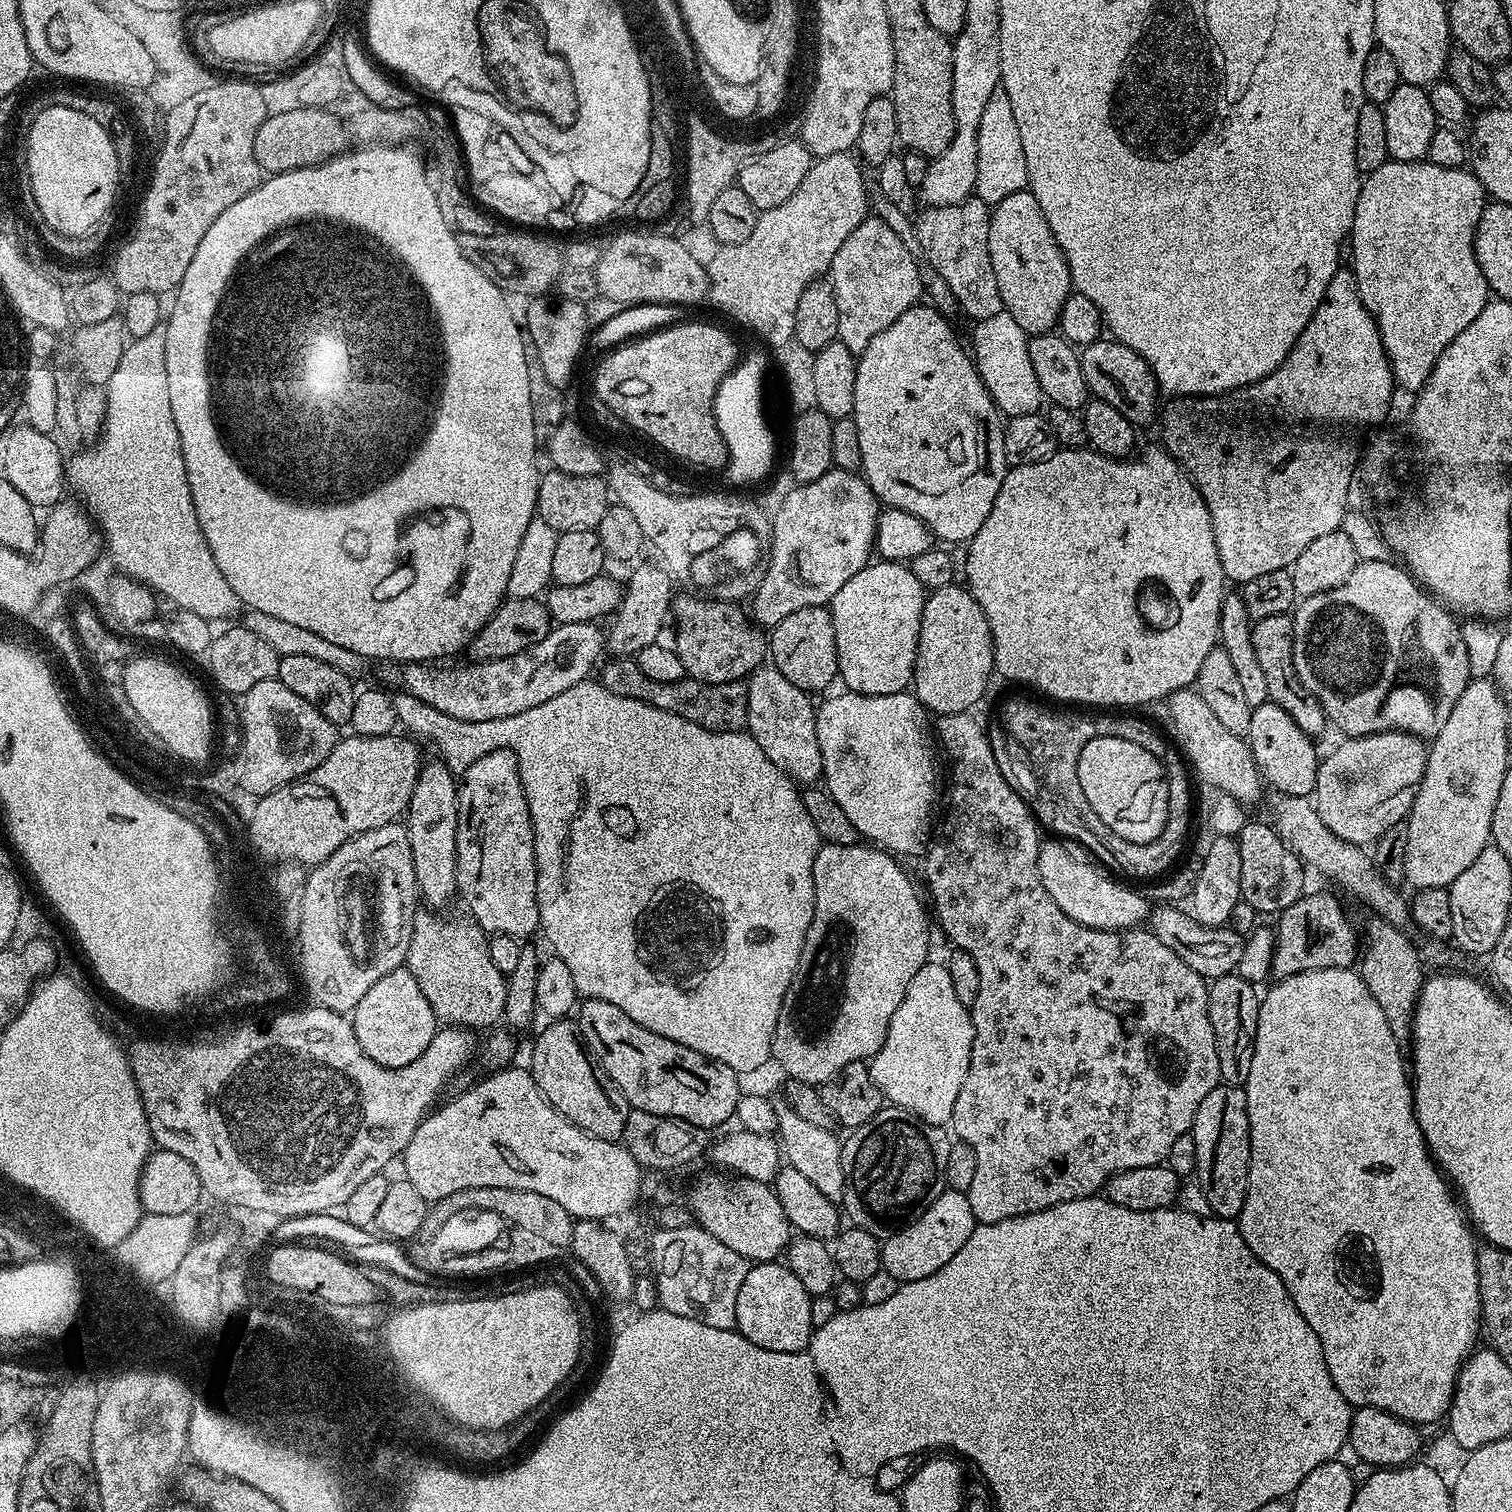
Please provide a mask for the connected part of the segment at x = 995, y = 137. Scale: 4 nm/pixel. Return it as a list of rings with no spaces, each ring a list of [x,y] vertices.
[[[1004,84],[994,86],[978,129],[978,178],[976,179],[975,195],[977,199],[989,206],[1010,194],[1025,191],[1028,185],[1028,167],[1026,154],[1023,153],[1022,136],[1018,131],[1014,110],[1011,109],[1010,96]]]

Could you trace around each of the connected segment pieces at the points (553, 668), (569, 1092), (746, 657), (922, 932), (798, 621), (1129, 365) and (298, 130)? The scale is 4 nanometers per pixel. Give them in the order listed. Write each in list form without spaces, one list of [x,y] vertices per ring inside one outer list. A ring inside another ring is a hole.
[[[592,622],[556,624],[552,631],[546,634],[546,638],[542,638],[542,642],[510,658],[471,662],[472,664],[464,664],[461,668],[440,668],[444,666],[429,666],[424,662],[384,662],[379,665],[379,683],[389,684],[384,686],[421,699],[426,702],[426,706],[434,706],[434,710],[442,710],[442,714],[450,714],[450,718],[458,718],[462,722],[490,722],[494,718],[510,718],[510,714],[522,714],[522,710],[530,710],[530,706],[542,706],[542,702],[550,702],[550,698],[562,694],[562,690],[570,690],[570,686],[578,686],[578,682],[593,675],[597,667],[596,659],[599,658],[600,652],[602,656],[606,648],[605,633],[601,629],[599,632],[596,626]]]
[[[561,1018],[545,1025],[540,1037],[532,1044],[530,1071],[538,1090],[583,1132],[603,1140],[619,1141],[630,1111],[628,1099],[588,1051],[580,1034],[580,1025],[575,1019]]]
[[[688,594],[692,596],[680,596],[677,595],[673,599],[672,606],[670,609],[671,615],[676,616],[676,641],[674,641],[674,647],[678,658],[682,658],[682,666],[684,667],[685,673],[693,680],[701,680],[707,684],[725,684],[726,682],[734,682],[735,680],[743,681],[745,677],[756,671],[757,668],[761,667],[766,660],[766,636],[763,631],[744,612],[740,609],[741,605],[736,602],[729,602],[726,600],[714,600],[711,598],[701,598],[696,594]]]
[[[857,842],[855,844],[824,844],[819,850],[818,854],[814,858],[814,918],[810,922],[810,930],[806,934],[806,942],[802,946],[802,954],[800,955],[800,961],[796,967],[796,973],[794,978],[790,982],[790,990],[786,990],[786,998],[784,999],[784,1005],[780,1011],[780,1017],[778,1018],[778,1026],[776,1027],[776,1033],[772,1039],[772,1055],[775,1063],[780,1063],[785,1068],[787,1075],[794,1080],[801,1080],[804,1083],[810,1085],[819,1086],[825,1084],[830,1078],[834,1078],[841,1072],[846,1066],[850,1066],[850,1062],[858,1062],[859,1060],[867,1061],[869,1058],[876,1055],[876,1052],[882,1046],[882,1042],[886,1042],[886,1034],[890,1030],[890,1018],[894,1018],[894,1010],[898,1010],[898,1006],[902,1006],[902,998],[906,998],[906,986],[910,986],[910,978],[914,978],[914,974],[918,974],[918,970],[922,970],[924,964],[929,963],[930,956],[928,956],[928,920],[930,924],[930,916],[924,913],[924,904],[920,901],[920,896],[916,893],[916,888],[912,885],[912,880],[906,873],[900,869],[901,861],[897,859],[895,855],[889,854],[879,846],[869,846],[864,842]]]
[[[806,606],[806,610],[786,614],[786,618],[771,629],[770,660],[782,675],[806,693],[817,694],[830,687],[832,679],[835,681],[838,676],[838,646],[831,611],[825,606]]]
[[[1101,338],[1092,344],[1083,345],[1079,357],[1082,378],[1086,378],[1088,391],[1095,399],[1114,406],[1114,410],[1118,410],[1118,414],[1122,414],[1122,418],[1126,418],[1134,426],[1148,424],[1155,418],[1158,385],[1156,375],[1150,370],[1146,358],[1111,338]]]
[[[305,106],[271,113],[262,126],[258,126],[258,134],[254,134],[254,158],[261,173],[296,172],[299,168],[327,164],[332,157],[341,155],[350,140],[341,117],[336,117],[334,112],[323,106]]]

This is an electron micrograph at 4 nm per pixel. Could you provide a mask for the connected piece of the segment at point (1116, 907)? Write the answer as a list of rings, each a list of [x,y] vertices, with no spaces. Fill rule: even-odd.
[[[1045,839],[1041,843],[1036,869],[1042,886],[1046,886],[1046,894],[1050,894],[1050,898],[1054,898],[1057,906],[1074,918],[1074,922],[1087,928],[1119,932],[1143,925],[1149,919],[1150,903],[1147,898],[1124,884],[1116,884],[1117,877],[1101,867],[1083,843],[1068,845],[1063,844],[1063,839],[1054,839]]]

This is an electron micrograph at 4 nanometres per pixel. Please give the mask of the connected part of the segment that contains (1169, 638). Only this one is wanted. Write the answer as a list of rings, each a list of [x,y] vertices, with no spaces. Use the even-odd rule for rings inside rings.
[[[1091,447],[1065,448],[1047,456],[1044,460],[1039,460],[1033,464],[1017,464],[1009,467],[1002,482],[1002,490],[998,490],[998,498],[994,498],[994,506],[990,510],[990,515],[986,522],[982,522],[982,530],[974,534],[972,540],[967,541],[968,550],[967,561],[967,590],[971,596],[982,606],[982,614],[986,614],[986,622],[990,626],[992,635],[992,662],[997,673],[1000,672],[1008,680],[1017,680],[1020,684],[1029,684],[1032,688],[1037,688],[1040,692],[1045,692],[1048,696],[1053,696],[1056,700],[1069,700],[1072,704],[1152,704],[1155,700],[1163,701],[1172,692],[1177,692],[1183,688],[1195,685],[1198,670],[1202,670],[1202,662],[1206,654],[1210,654],[1212,648],[1217,647],[1216,636],[1221,635],[1220,630],[1220,604],[1226,595],[1226,577],[1222,570],[1222,562],[1218,558],[1218,546],[1214,538],[1214,526],[1210,522],[1210,510],[1202,498],[1202,494],[1197,490],[1196,483],[1190,479],[1187,472],[1183,471],[1174,457],[1172,457],[1163,447],[1148,448],[1144,452],[1144,460],[1137,458],[1117,458],[1115,456],[1104,456],[1102,453],[1093,450]]]

